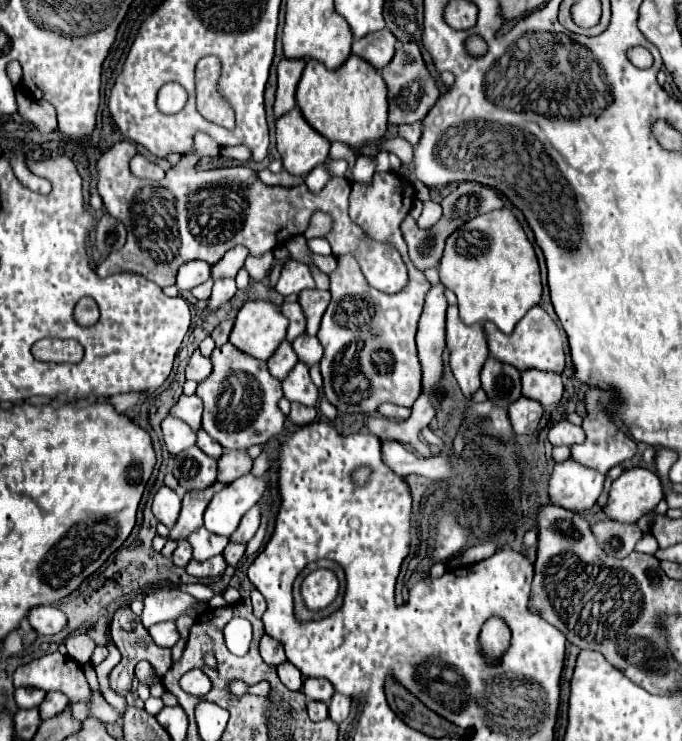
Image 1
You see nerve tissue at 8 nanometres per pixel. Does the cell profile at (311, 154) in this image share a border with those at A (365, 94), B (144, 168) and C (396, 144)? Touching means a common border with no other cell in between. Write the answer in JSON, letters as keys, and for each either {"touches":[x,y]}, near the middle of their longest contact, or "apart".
{"A":{"touches":[310,125]},"B":"apart","C":"apart"}

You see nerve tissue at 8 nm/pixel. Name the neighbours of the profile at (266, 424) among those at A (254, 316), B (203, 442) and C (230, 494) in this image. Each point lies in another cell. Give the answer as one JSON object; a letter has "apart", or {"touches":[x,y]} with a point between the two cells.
{"A":{"touches":[246,353]},"B":{"touches":[213,438]},"C":"apart"}

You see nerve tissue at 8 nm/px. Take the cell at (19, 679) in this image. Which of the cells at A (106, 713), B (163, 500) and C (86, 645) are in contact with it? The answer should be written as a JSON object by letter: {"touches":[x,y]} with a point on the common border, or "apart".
{"A":{"touches":[83,701]},"B":"apart","C":{"touches":[74,659]}}

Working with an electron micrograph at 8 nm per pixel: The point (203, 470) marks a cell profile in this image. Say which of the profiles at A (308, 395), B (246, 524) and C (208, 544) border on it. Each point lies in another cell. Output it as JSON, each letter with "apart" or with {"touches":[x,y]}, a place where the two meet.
{"A":"apart","B":"apart","C":"apart"}

